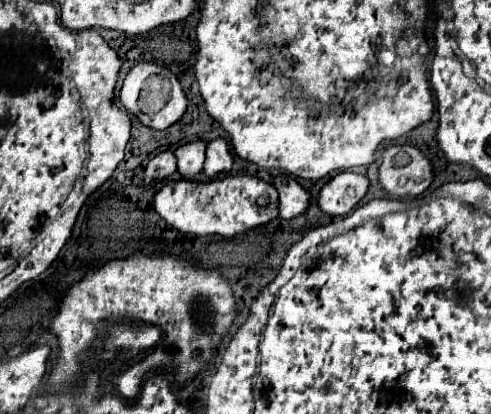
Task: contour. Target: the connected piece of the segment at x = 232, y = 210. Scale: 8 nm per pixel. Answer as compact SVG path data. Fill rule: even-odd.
M226 176L208 182L196 180L168 180L154 194L154 210L174 228L182 232L190 232L196 236L220 234L220 236L236 236L260 224L266 224L278 216L276 212L278 192L272 184L256 178L256 176ZM260 196L268 196L270 202L266 208L260 208L256 200Z

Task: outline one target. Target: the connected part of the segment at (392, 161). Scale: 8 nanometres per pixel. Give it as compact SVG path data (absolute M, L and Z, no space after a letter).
M410 144L388 146L382 150L382 164L378 166L378 182L396 196L418 196L432 182L430 162Z

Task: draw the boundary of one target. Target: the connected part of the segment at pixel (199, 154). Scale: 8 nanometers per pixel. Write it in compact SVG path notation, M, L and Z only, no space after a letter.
M194 140L188 144L182 144L174 154L178 158L178 172L184 178L192 178L202 170L204 164L204 152L206 152L206 142L204 140Z

